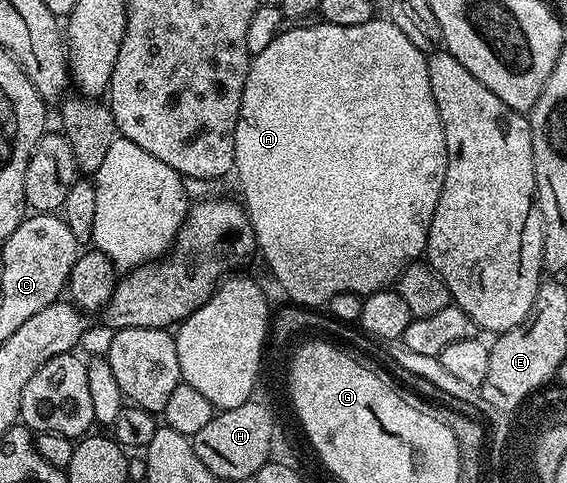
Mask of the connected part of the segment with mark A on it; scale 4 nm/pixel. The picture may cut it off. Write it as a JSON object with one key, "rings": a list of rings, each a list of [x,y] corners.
{"rings":[[[376,16],[365,24],[353,24],[353,28],[341,28],[328,22],[323,22],[317,28],[297,28],[292,25],[284,29],[265,48],[265,52],[254,55],[251,59],[251,67],[245,76],[245,92],[241,96],[241,112],[237,120],[235,129],[235,169],[233,178],[239,181],[239,190],[243,193],[241,197],[242,205],[247,212],[247,218],[251,222],[251,227],[255,233],[255,245],[258,253],[263,253],[263,258],[267,261],[267,266],[271,269],[271,274],[283,285],[283,290],[288,294],[292,303],[306,308],[322,307],[330,298],[338,294],[357,294],[366,296],[374,294],[377,290],[388,289],[392,284],[398,283],[401,272],[412,262],[422,259],[427,249],[427,237],[429,236],[429,224],[433,220],[433,212],[437,212],[437,200],[441,200],[441,188],[445,184],[445,168],[447,167],[447,145],[445,144],[445,128],[441,124],[441,112],[437,112],[437,100],[433,100],[433,88],[429,84],[429,68],[427,67],[427,55],[422,54],[414,44],[412,44],[403,33],[401,28],[397,28],[390,20],[381,20]]]}

